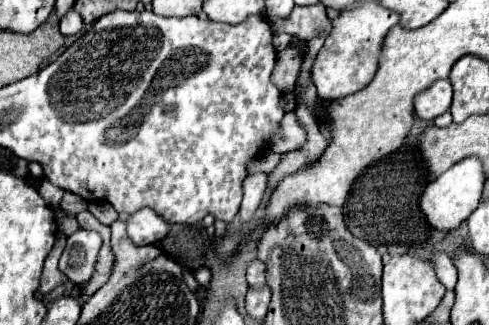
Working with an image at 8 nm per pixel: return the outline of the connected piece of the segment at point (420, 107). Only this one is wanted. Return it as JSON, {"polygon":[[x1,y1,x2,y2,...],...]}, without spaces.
{"polygon":[[448,79,434,81,428,89,420,91,414,97,416,115,426,121,432,121,438,115,446,113,450,109,450,103,452,103,452,85]]}

